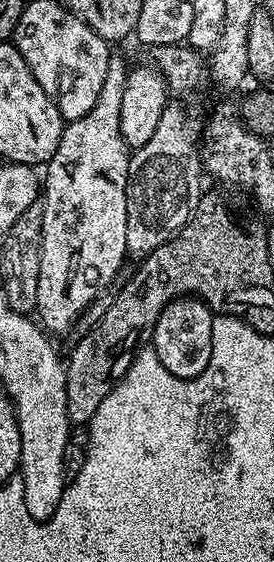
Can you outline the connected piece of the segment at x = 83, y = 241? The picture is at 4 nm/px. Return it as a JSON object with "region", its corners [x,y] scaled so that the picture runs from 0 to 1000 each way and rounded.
{"region":[[[423,98],[398,100],[387,142],[372,146],[372,162],[358,169],[343,190],[328,190],[328,198],[314,198],[314,205],[299,205],[299,212],[270,212],[237,221],[226,247],[212,254],[212,269],[197,269],[190,281],[168,288],[175,310],[157,310],[153,315],[153,363],[161,368],[153,375],[153,454],[146,456],[146,480],[139,482],[139,532],[131,534],[124,557],[142,577],[190,596],[248,593],[263,584],[270,587],[281,584],[292,564],[350,537],[350,530],[391,516],[380,512],[434,486],[438,475],[453,468],[453,457],[471,456],[467,434],[460,432],[460,347],[467,345],[467,281],[474,267],[467,256],[445,247],[445,162],[460,155],[471,128],[471,117],[453,117],[445,103],[423,101]]]}

